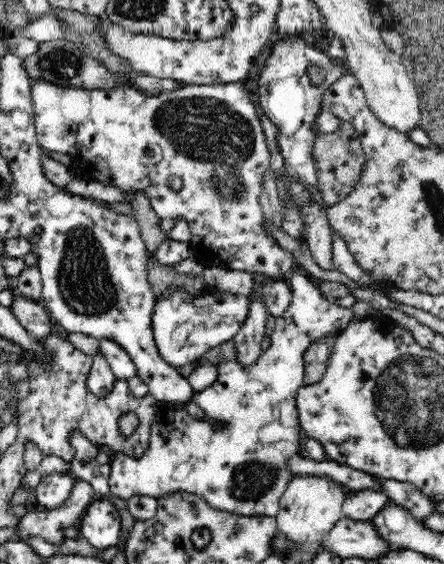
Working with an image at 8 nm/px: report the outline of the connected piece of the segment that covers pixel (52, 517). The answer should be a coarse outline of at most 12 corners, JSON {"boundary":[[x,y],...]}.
{"boundary":[[77,479],[58,508],[25,512],[16,538],[39,536],[64,544],[64,530],[75,527],[95,489]]}

